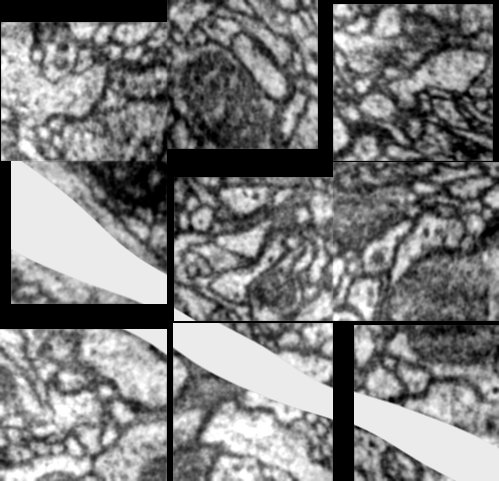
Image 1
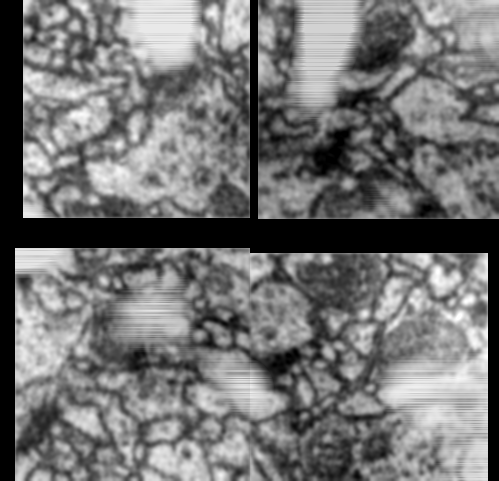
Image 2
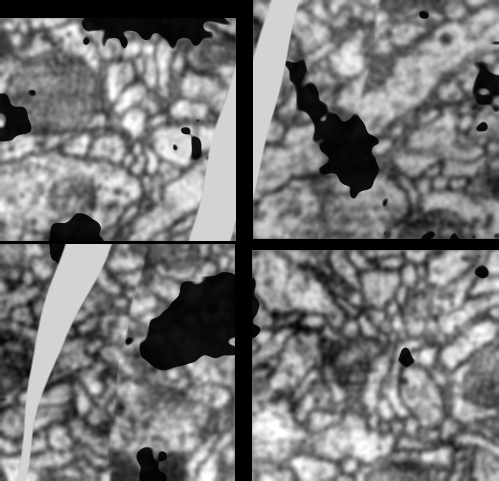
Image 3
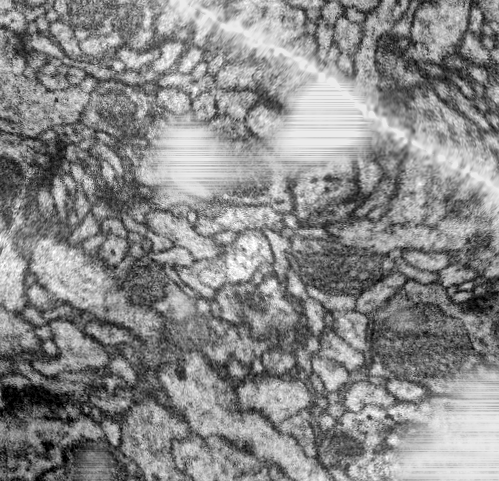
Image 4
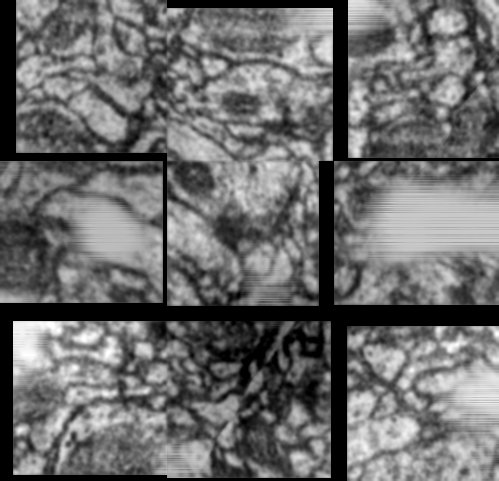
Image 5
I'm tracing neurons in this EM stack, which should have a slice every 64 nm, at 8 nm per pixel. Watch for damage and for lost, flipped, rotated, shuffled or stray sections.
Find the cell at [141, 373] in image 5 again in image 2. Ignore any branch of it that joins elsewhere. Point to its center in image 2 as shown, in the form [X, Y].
[422, 258]

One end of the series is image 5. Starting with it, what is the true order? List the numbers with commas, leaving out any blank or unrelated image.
5, 1, 3, 4, 2

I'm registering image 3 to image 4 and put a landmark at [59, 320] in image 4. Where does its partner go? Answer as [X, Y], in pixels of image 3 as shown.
[459, 98]

